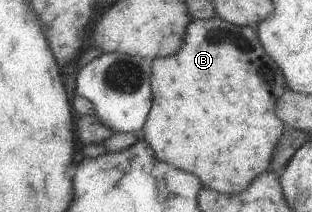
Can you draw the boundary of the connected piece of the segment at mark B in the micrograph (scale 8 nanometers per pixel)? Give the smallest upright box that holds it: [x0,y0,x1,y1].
[143,16,287,194]

